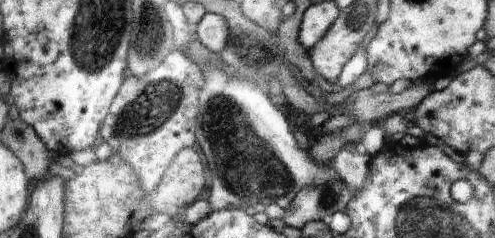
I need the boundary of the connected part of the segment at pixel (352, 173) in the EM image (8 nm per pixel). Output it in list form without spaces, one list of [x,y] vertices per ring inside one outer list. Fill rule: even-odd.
[[[343,147],[337,152],[331,164],[339,178],[353,192],[365,187],[371,160],[369,154],[359,154],[359,152],[353,152],[352,147]]]

